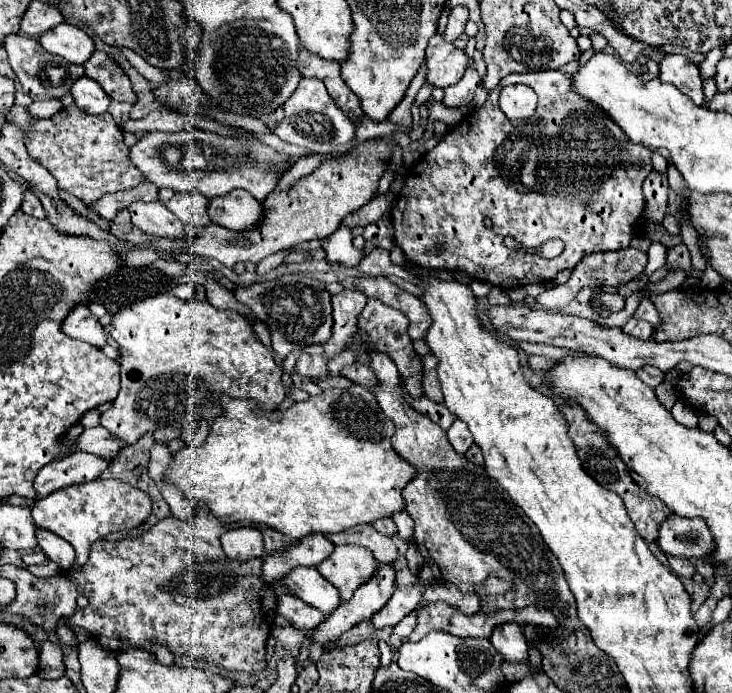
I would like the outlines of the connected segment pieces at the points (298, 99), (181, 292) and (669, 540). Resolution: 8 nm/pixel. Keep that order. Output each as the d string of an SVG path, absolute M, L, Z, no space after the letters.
M301 78L297 90L289 96L283 108L285 108L285 118L275 128L275 134L289 144L303 146L313 154L329 156L335 150L345 148L355 138L353 122L339 110L335 100L325 90L325 84L317 78Z
M184 283L177 285L177 288L173 288L173 296L181 298L181 300L191 300L195 297L196 289L191 283Z
M667 516L659 526L657 544L667 556L697 560L713 552L713 536L701 518Z

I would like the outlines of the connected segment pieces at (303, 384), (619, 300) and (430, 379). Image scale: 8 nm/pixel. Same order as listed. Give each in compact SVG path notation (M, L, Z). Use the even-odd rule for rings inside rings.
M295 369L292 371L291 379L295 387L306 391L310 396L315 396L322 392L322 389L316 383L308 381L308 379L304 380L304 378L296 374Z
M601 294L601 296L595 296L593 300L599 300L601 304L609 306L613 312L623 310L623 306L625 306L625 298L619 296L619 294Z
M435 370L425 372L425 376L423 376L423 394L425 394L429 400L433 400L433 402L443 404L443 392L441 392L441 386L439 386L437 372L435 372Z

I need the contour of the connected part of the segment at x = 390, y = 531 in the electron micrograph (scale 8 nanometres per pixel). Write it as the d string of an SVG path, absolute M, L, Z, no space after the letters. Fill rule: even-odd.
M379 518L379 520L373 524L373 528L377 528L377 532L387 534L387 536L393 536L393 534L397 532L397 526L395 526L395 522L393 522L391 518Z

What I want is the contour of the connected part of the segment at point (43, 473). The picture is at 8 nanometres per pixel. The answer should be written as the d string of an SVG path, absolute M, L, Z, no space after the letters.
M75 452L61 460L49 462L39 470L35 478L37 498L45 498L51 492L71 484L95 480L103 470L107 470L109 462L111 460L105 460L105 458L101 460L99 456L93 456L93 454L75 454Z

